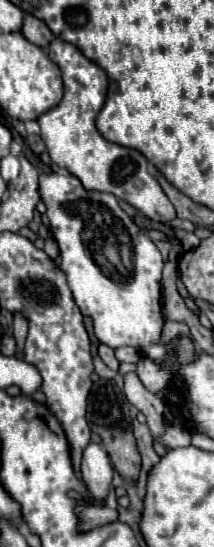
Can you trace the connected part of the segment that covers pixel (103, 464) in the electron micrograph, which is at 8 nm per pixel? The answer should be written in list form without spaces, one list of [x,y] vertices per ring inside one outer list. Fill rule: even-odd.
[[[89,442],[83,450],[83,458],[81,458],[81,474],[83,480],[89,488],[89,492],[103,502],[103,498],[107,496],[107,490],[111,486],[113,480],[113,466],[109,462],[107,452],[99,446]]]

